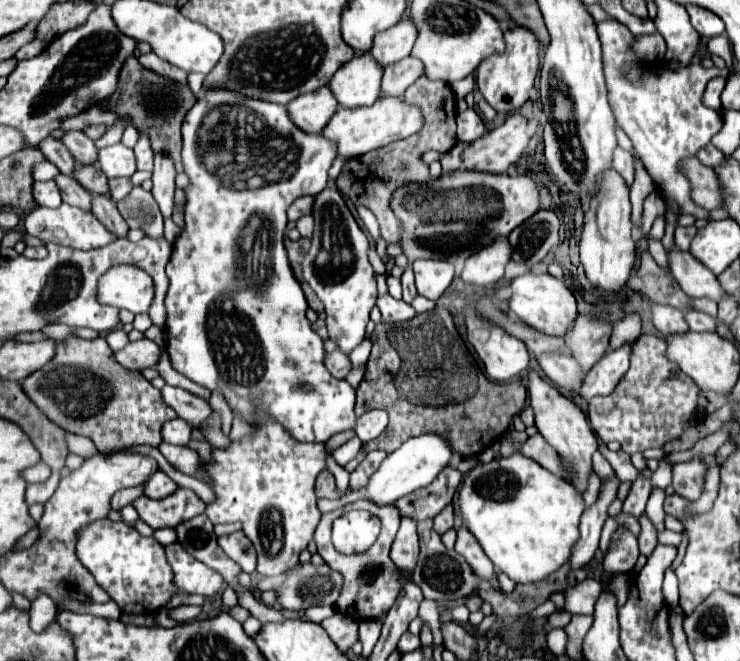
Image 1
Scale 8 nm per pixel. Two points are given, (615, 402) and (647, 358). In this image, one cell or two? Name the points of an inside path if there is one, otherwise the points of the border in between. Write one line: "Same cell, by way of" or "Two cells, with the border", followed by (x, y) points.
Same cell, by way of (632, 382)

